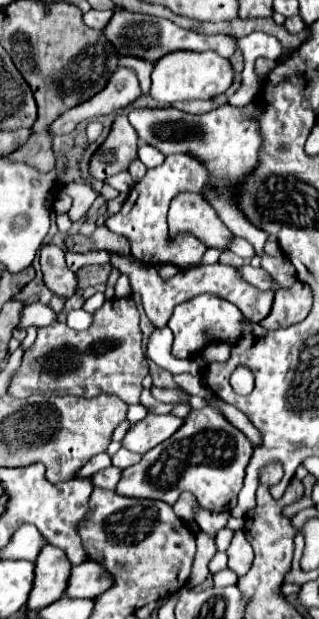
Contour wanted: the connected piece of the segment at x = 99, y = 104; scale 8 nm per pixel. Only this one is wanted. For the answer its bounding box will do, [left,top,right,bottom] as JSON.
[53,67,143,135]

